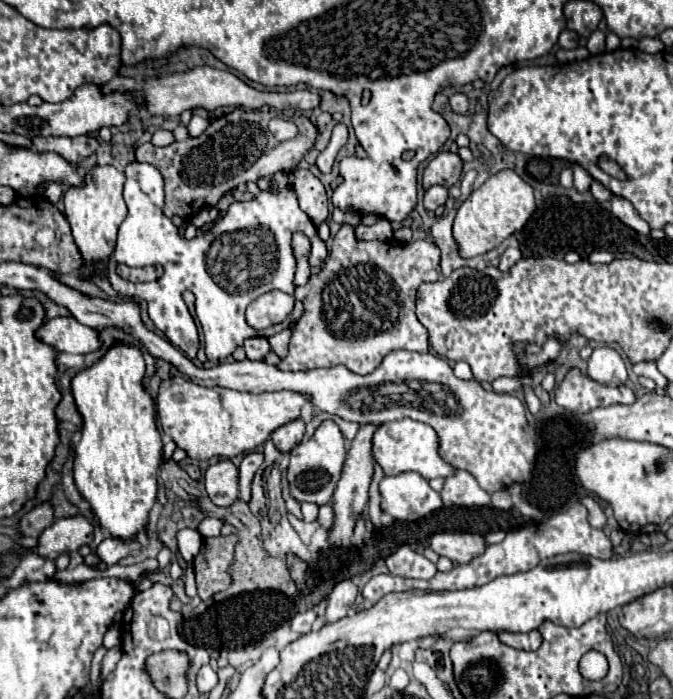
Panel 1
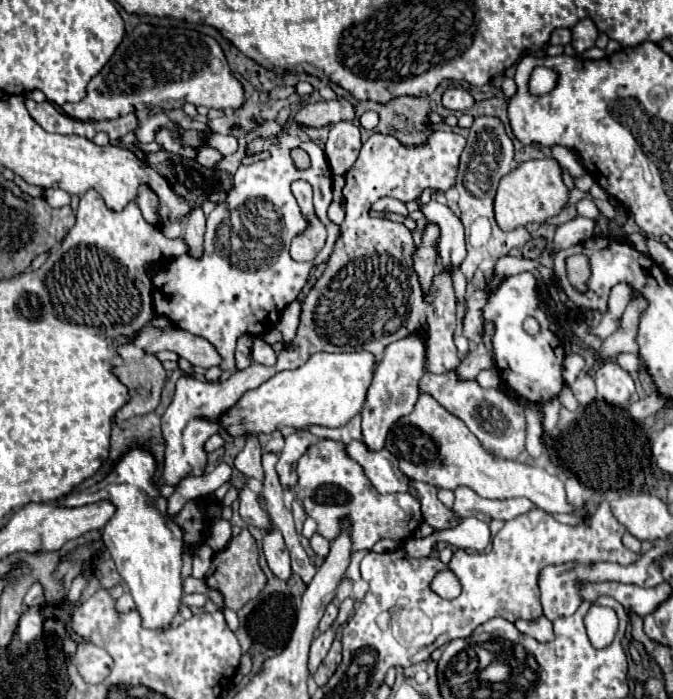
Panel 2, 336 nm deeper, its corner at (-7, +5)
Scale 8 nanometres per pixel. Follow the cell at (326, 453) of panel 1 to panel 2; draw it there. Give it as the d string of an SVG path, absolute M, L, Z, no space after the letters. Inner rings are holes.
M317 439L299 459L299 499L309 517L317 521L317 533L333 541L339 533L339 519L349 515L353 521L353 551L371 549L379 539L401 541L423 521L419 503L409 493L375 493L363 467L347 455L347 445L333 439Z

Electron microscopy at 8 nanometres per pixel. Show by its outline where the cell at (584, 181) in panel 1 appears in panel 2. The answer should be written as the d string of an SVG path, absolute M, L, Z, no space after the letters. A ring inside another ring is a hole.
M581 199L581 201L577 203L577 211L579 211L579 215L585 215L585 217L589 217L589 219L595 219L597 213L599 213L599 209L597 209L595 203L593 203L593 199Z

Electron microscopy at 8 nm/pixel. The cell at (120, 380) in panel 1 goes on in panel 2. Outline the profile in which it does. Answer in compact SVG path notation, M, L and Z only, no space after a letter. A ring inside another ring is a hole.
M135 445L121 455L121 459L113 467L113 471L103 481L81 491L77 497L67 497L63 501L63 505L67 505L67 507L81 507L81 505L97 503L97 501L111 501L115 505L115 515L109 519L103 531L104 534L102 534L102 541L104 546L109 549L111 559L115 561L115 567L119 571L121 579L127 583L127 587L135 599L137 611L141 613L141 619L143 619L143 627L163 627L163 625L171 623L171 619L179 611L181 595L183 595L183 587L181 587L183 529L175 521L171 521L171 527L169 527L169 517L165 513L167 499L161 497L159 487L153 481L155 469L157 469L157 461L155 461L153 453L143 445Z

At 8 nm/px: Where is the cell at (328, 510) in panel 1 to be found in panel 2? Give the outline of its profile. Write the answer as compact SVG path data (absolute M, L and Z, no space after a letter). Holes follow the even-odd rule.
M315 533L315 535L311 537L311 547L313 547L313 551L315 551L317 555L321 555L321 557L325 557L325 555L329 553L329 541L327 541L325 537L321 537L319 533Z

